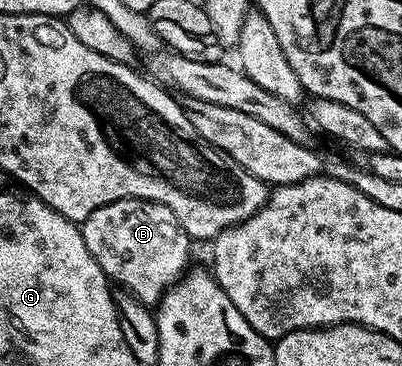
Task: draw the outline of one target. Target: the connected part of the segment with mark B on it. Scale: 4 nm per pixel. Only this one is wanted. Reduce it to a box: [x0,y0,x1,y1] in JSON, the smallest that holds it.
[80,198,192,308]

